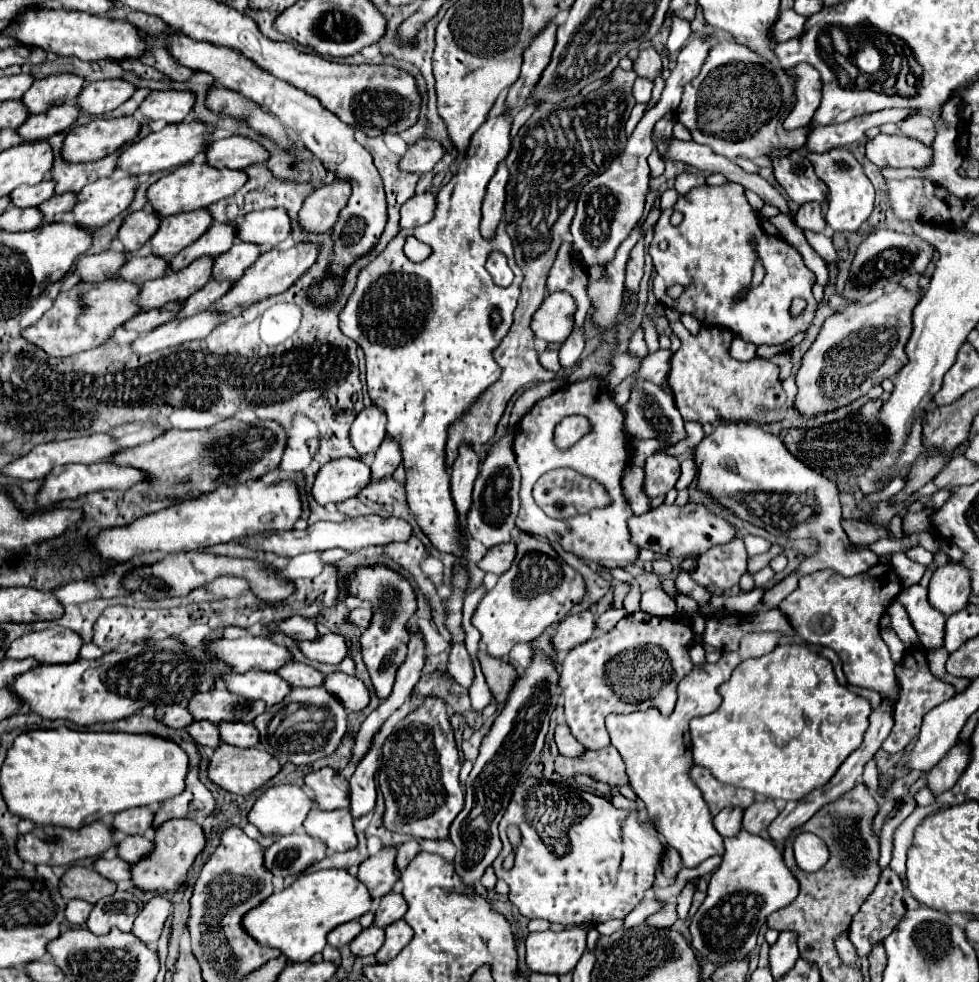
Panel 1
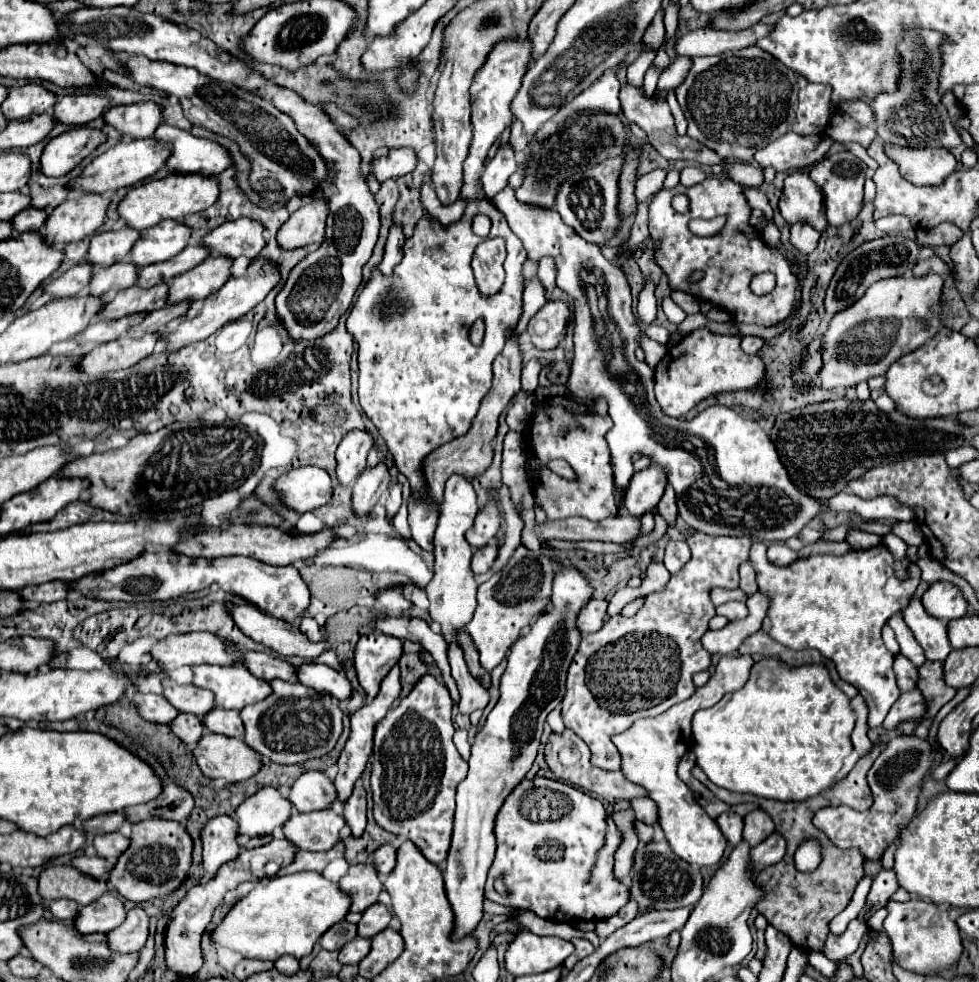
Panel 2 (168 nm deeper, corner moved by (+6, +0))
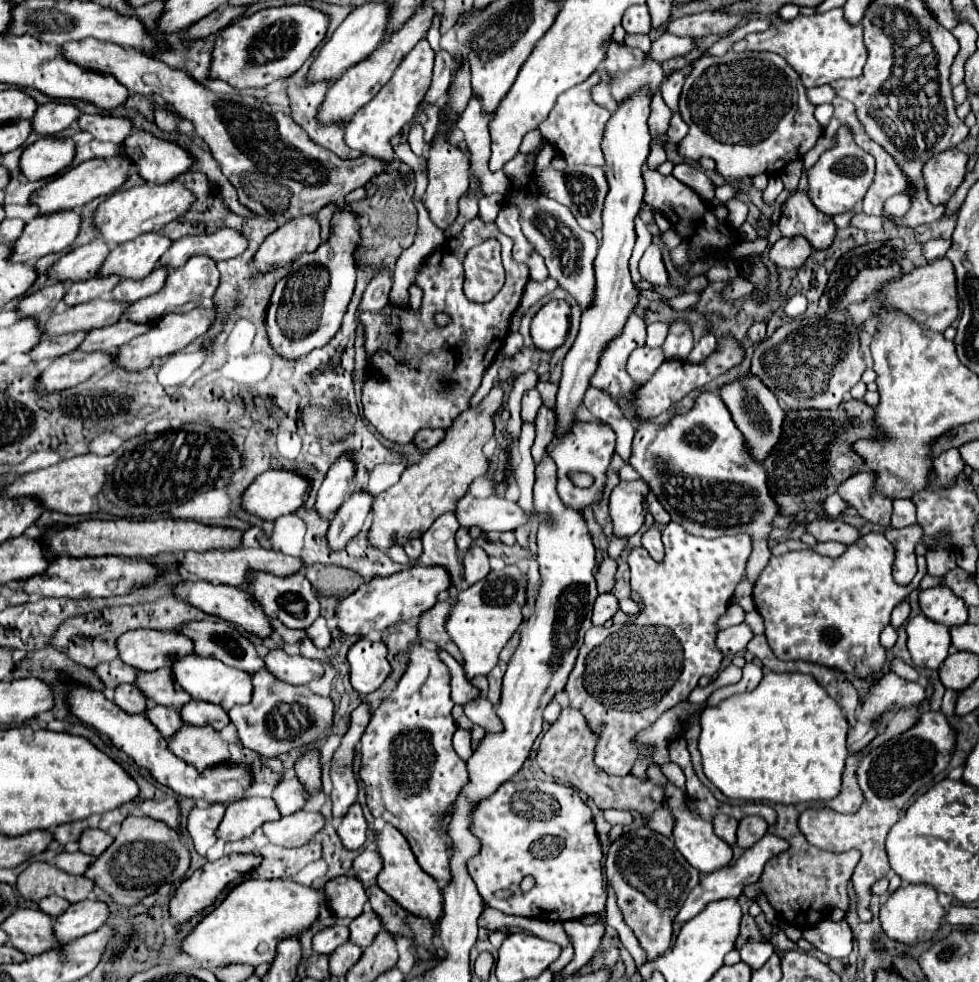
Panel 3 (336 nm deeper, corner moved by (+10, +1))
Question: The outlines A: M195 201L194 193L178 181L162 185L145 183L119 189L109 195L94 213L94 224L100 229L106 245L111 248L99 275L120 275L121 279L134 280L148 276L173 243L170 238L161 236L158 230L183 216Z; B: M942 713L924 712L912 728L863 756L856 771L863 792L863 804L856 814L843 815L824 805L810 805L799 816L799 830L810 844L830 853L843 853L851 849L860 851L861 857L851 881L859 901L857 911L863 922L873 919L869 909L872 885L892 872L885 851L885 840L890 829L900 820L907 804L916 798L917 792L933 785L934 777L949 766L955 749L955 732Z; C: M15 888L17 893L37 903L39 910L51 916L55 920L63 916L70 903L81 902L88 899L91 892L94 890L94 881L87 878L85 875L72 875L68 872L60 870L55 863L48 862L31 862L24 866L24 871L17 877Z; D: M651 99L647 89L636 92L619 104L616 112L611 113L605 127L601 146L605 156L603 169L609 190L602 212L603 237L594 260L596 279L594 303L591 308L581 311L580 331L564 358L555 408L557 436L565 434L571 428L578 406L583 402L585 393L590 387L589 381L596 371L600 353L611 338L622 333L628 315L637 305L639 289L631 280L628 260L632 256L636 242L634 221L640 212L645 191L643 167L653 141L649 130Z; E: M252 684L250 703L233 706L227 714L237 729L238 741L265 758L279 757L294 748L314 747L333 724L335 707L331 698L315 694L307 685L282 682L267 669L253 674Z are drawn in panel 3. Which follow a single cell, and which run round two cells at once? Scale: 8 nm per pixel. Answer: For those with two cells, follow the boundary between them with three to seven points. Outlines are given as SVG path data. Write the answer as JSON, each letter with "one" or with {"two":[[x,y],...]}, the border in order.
{"A":{"two":[[157,230],[141,233],[132,239],[116,244],[111,249]]},"B":"one","C":{"two":[[70,902],[63,897],[52,894],[43,897],[37,903]]},"D":"one","E":"one"}

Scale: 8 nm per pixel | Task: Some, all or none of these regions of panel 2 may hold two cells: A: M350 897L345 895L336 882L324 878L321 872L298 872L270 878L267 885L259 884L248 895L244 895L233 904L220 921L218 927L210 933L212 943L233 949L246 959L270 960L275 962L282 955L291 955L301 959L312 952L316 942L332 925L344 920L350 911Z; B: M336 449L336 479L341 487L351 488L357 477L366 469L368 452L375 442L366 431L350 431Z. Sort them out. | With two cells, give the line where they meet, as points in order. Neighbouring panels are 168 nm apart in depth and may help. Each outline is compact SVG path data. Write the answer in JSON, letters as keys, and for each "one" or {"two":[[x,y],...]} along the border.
{"A":"one","B":"one"}

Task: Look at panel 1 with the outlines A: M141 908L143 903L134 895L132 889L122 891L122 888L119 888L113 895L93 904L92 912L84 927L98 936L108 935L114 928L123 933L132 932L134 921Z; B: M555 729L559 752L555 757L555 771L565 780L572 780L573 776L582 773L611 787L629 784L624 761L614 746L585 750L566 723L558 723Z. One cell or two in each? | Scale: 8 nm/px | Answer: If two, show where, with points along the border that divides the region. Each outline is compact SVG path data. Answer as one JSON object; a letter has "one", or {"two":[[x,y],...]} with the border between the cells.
{"A":"one","B":{"two":[[585,751],[578,757],[559,754]]}}

